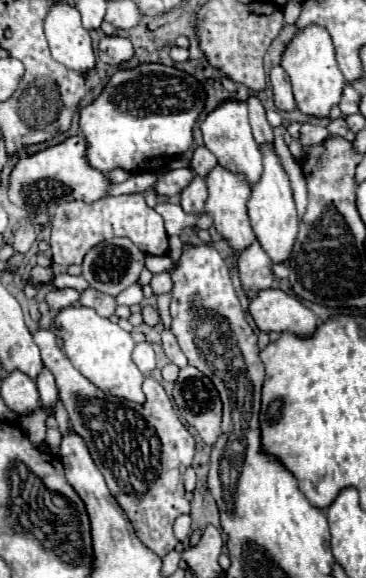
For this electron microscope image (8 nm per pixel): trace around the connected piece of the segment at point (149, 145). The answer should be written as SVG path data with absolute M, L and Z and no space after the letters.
M141 63L133 69L117 69L99 97L79 111L79 129L87 141L87 163L93 169L109 173L111 169L135 171L161 171L167 163L185 153L193 143L193 125L205 103L205 91L201 83L161 63Z

